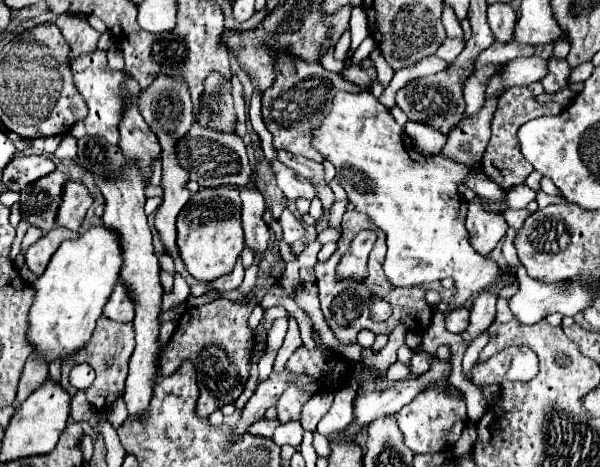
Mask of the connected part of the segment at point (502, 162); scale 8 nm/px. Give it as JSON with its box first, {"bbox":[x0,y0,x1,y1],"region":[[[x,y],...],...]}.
{"bbox":[483,86,563,189],"region":[[[514,86],[509,88],[499,99],[499,105],[494,113],[493,123],[491,123],[491,141],[483,153],[483,167],[487,177],[491,177],[501,189],[511,189],[519,183],[523,183],[529,173],[533,171],[531,163],[523,159],[521,149],[519,149],[519,139],[517,139],[517,129],[541,115],[557,115],[563,107],[559,103],[539,103],[535,95],[529,91],[527,86]]]}

